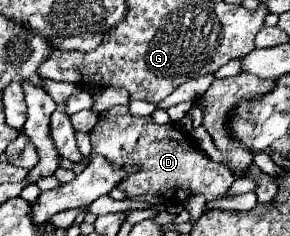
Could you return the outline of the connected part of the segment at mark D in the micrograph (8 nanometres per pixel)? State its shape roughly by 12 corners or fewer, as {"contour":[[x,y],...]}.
{"contour":[[109,107],[89,133],[95,153],[141,169],[129,197],[209,201],[235,181],[175,123]]}

